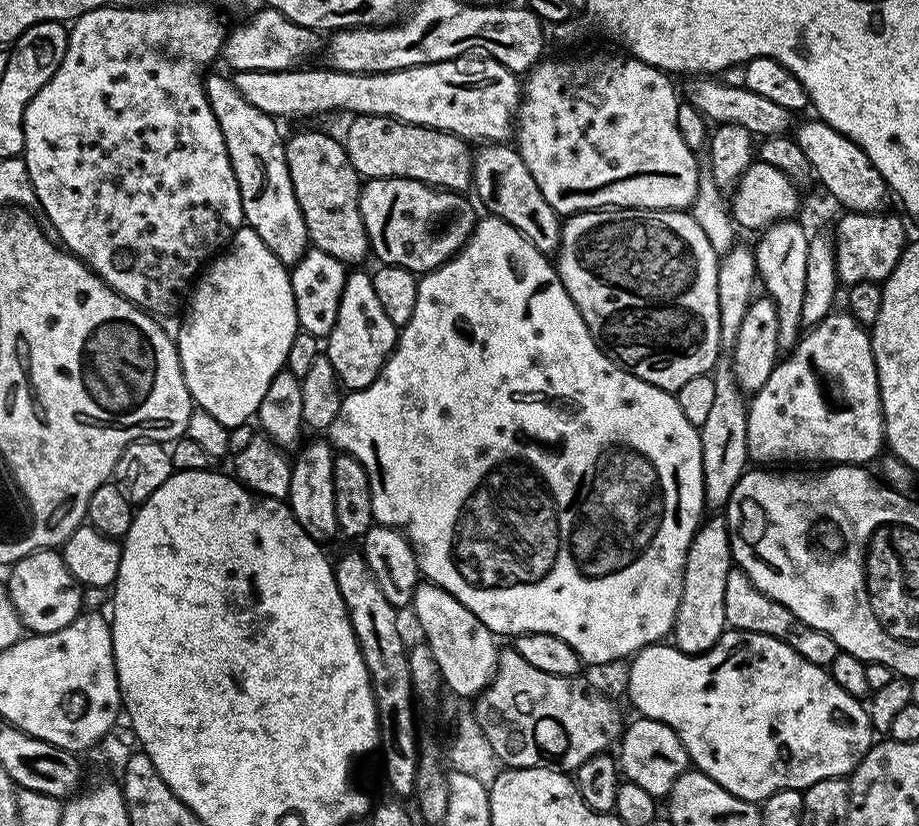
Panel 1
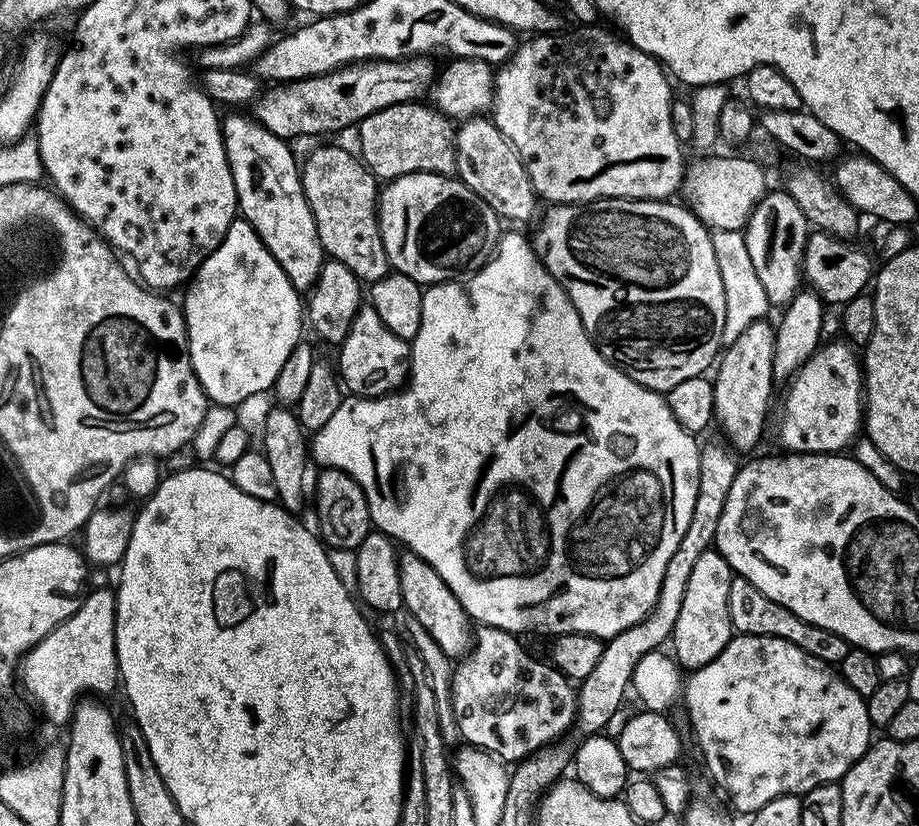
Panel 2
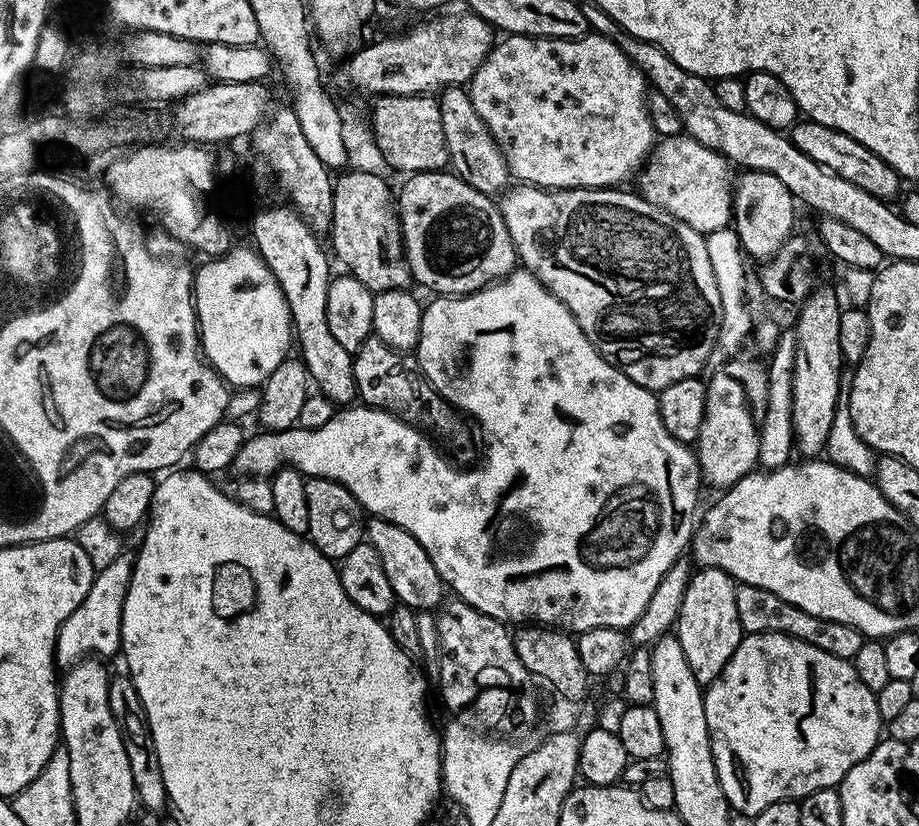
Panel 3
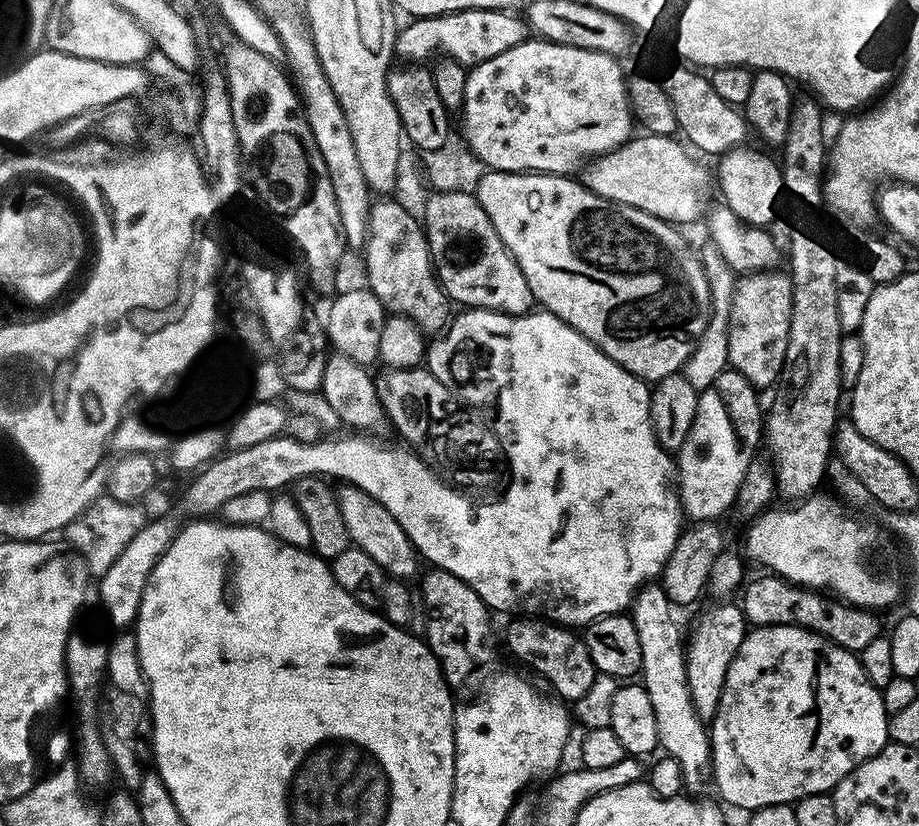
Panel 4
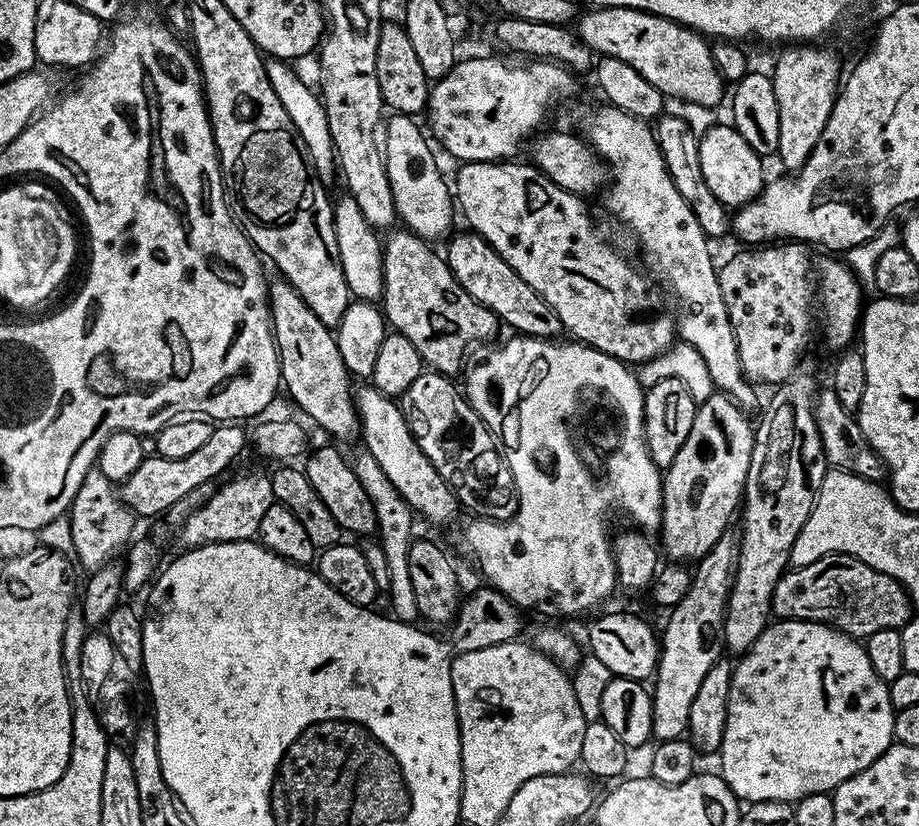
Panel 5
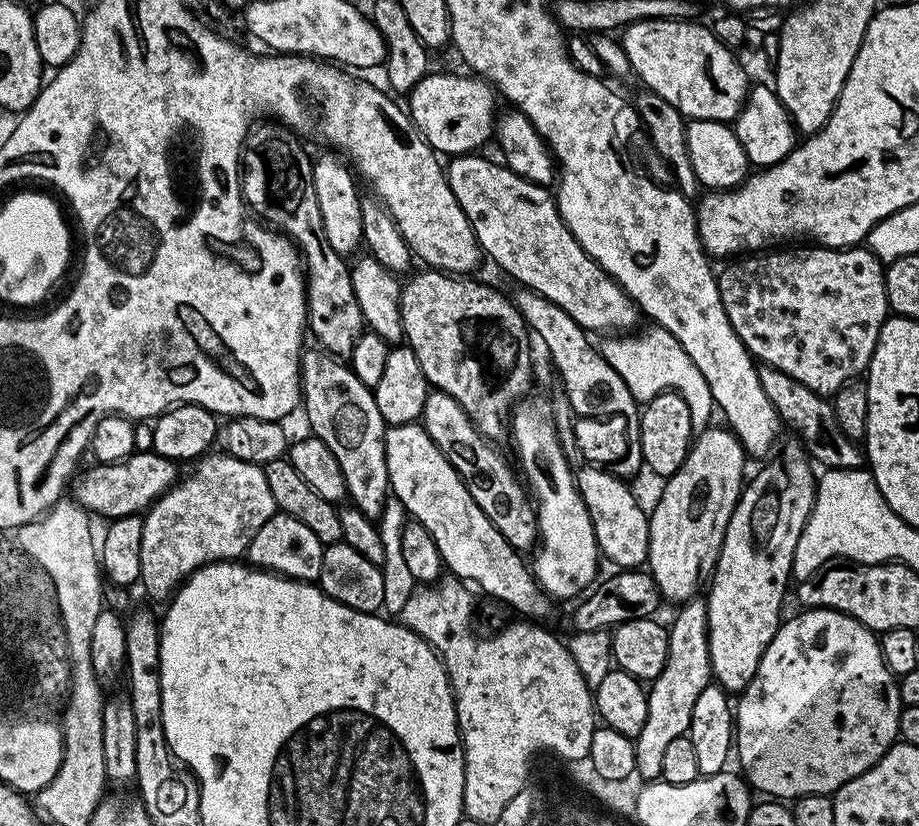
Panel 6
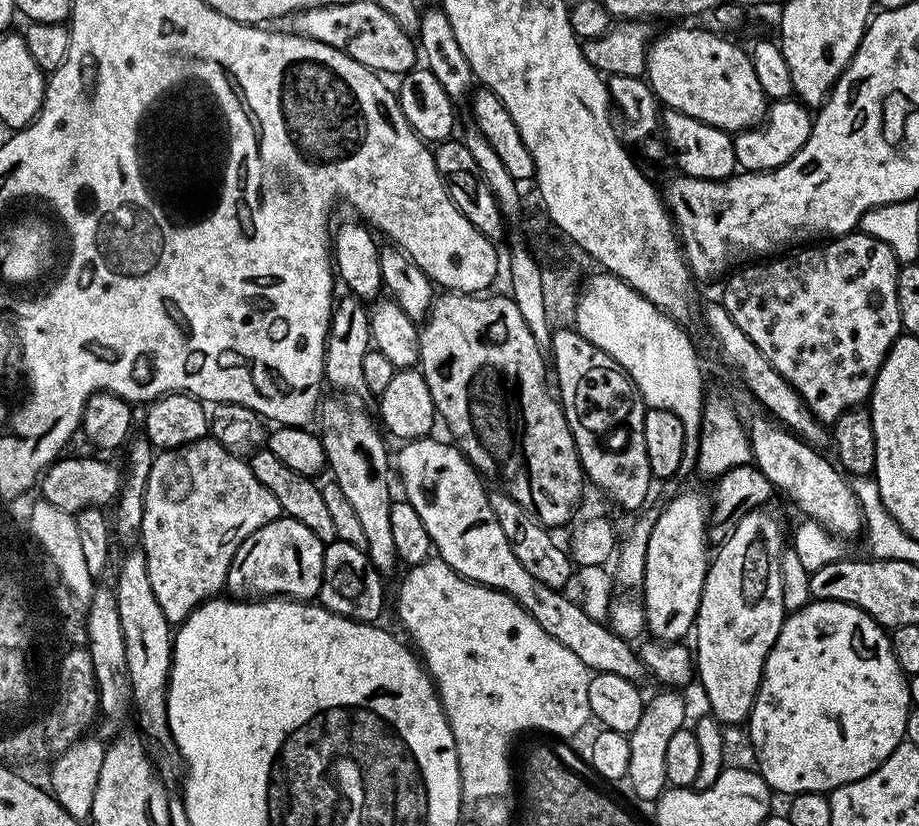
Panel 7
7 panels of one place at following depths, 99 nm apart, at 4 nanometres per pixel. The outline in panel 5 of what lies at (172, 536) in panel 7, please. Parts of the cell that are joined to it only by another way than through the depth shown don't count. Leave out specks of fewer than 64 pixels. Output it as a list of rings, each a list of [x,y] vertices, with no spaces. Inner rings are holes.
[[[267,475],[236,476],[208,496],[204,504],[185,521],[178,535],[185,540],[188,548],[198,548],[202,544],[253,539],[259,533],[262,514],[270,510],[272,503],[272,481]]]

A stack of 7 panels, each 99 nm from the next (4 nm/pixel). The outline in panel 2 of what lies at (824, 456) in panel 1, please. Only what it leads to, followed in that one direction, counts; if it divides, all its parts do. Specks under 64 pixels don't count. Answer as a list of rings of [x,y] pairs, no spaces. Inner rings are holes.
[[[840,340],[833,344],[821,343],[815,354],[787,381],[784,413],[780,416],[780,440],[788,452],[840,454],[856,435],[861,435],[864,423],[862,360],[851,343]]]

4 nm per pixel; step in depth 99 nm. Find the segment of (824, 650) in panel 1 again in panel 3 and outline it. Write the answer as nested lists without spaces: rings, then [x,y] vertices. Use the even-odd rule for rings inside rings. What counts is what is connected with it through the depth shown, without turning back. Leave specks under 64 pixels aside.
[[[737,583],[734,603],[738,605],[738,622],[745,633],[777,632],[793,636],[795,640],[810,642],[818,646],[818,650],[826,650],[826,654],[834,654],[834,658],[851,660],[858,654],[858,646],[866,637],[857,628],[851,628],[838,622],[828,622],[814,614],[806,614],[798,606],[778,598],[778,594],[770,594],[770,590],[762,590],[758,586]]]

